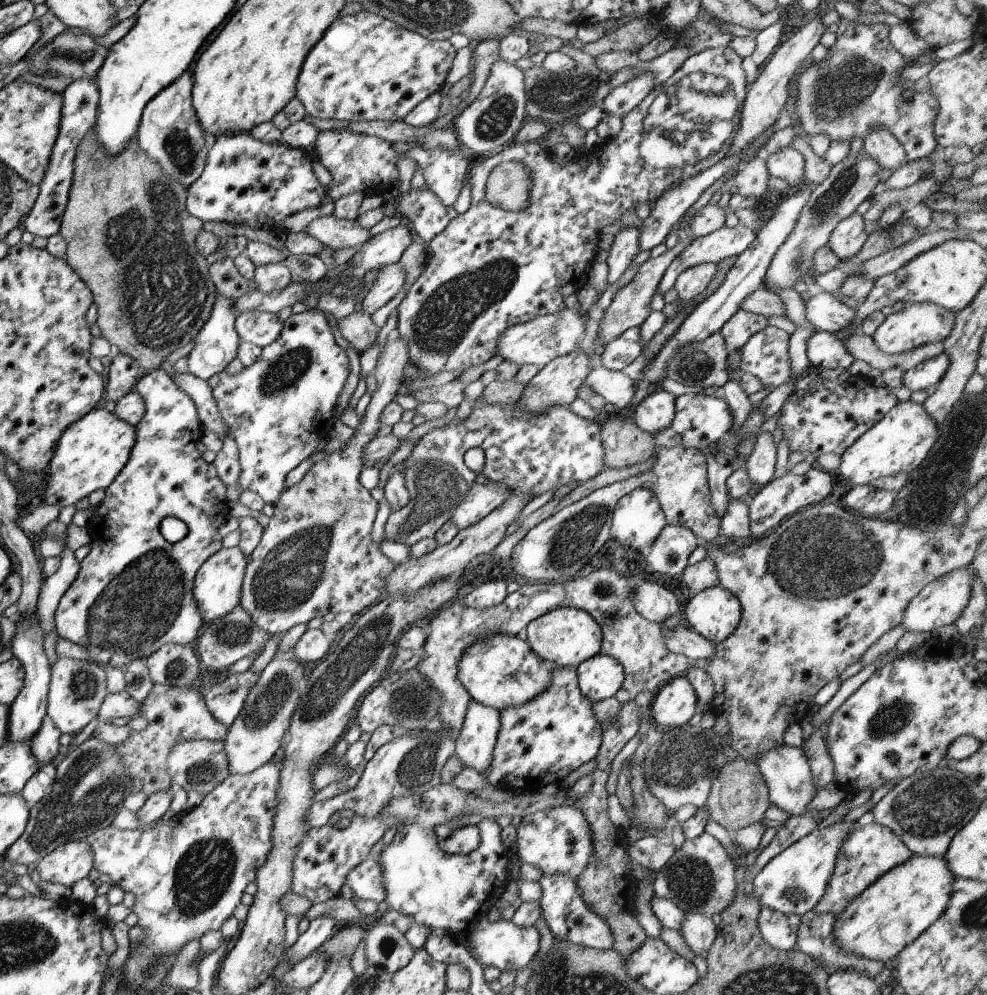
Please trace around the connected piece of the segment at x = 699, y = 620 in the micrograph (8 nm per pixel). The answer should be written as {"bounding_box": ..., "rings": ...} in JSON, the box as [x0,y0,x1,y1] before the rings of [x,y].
{"bounding_box":[684,585,741,644],"rings":[[[719,585],[698,592],[684,608],[687,624],[713,644],[735,630],[741,614],[735,595]]]}

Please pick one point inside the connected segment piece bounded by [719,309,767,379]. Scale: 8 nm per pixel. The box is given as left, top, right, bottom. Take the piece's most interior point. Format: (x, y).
(743, 324)

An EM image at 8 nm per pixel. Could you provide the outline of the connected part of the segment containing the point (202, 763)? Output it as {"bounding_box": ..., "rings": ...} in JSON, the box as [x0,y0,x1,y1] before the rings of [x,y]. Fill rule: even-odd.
{"bounding_box":[167,739,229,794],"rings":[[[193,739],[176,744],[167,754],[167,772],[175,787],[201,794],[209,794],[217,784],[221,784],[229,776],[227,756],[223,750],[223,740]]]}

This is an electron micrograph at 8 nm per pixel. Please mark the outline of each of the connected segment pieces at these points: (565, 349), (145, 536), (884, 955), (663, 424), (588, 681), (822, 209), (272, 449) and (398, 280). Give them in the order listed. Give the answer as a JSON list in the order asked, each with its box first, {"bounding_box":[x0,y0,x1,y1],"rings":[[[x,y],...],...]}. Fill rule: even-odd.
[{"bounding_box":[495,284,599,368],"rings":[[[585,284],[577,292],[575,298],[579,302],[577,310],[569,310],[564,307],[563,310],[555,314],[543,314],[535,316],[527,322],[519,322],[515,326],[509,326],[499,334],[497,341],[497,350],[495,356],[500,356],[505,362],[513,362],[517,368],[523,365],[536,366],[543,368],[550,360],[564,354],[569,354],[572,350],[578,348],[578,344],[584,336],[585,322],[587,321],[587,310],[597,302],[599,298],[597,291],[590,284]]]},{"bounding_box":[54,368,229,668],"rings":[[[160,368],[149,372],[149,374],[140,376],[135,383],[134,390],[143,398],[145,414],[143,414],[143,418],[134,426],[135,442],[131,446],[129,458],[127,458],[125,466],[119,470],[119,474],[115,476],[113,482],[104,490],[103,500],[99,504],[96,504],[95,510],[93,510],[96,514],[91,516],[84,526],[90,538],[90,542],[88,543],[89,552],[79,562],[79,572],[77,572],[73,584],[59,598],[54,614],[55,632],[57,632],[57,636],[61,636],[61,638],[65,638],[65,640],[69,640],[69,642],[74,642],[81,646],[81,648],[85,648],[87,654],[89,654],[89,660],[87,662],[95,663],[100,667],[109,664],[109,666],[117,668],[123,666],[123,664],[127,665],[132,660],[148,657],[149,654],[153,654],[153,652],[165,644],[183,645],[193,642],[193,639],[199,634],[199,629],[204,624],[204,622],[201,622],[199,610],[197,610],[195,600],[193,600],[193,595],[191,594],[193,578],[199,566],[211,554],[221,548],[221,537],[217,530],[229,514],[228,501],[225,498],[225,485],[217,478],[214,463],[207,463],[201,459],[201,447],[198,445],[197,440],[202,434],[202,429],[196,415],[195,404],[191,402],[191,398],[181,388],[175,386],[175,383]],[[167,516],[173,516],[173,518],[181,520],[187,526],[187,534],[185,534],[183,540],[170,543],[161,538],[161,534],[159,534],[159,523],[163,518],[167,518]]]},{"bounding_box":[831,855,954,964],"rings":[[[911,855],[911,858],[899,866],[882,874],[839,912],[839,916],[835,917],[831,928],[835,946],[839,946],[839,950],[843,950],[847,954],[853,954],[855,958],[868,958],[885,964],[892,963],[903,947],[907,946],[909,942],[913,942],[947,908],[947,902],[951,898],[953,878],[954,876],[949,872],[947,862],[943,857]]]},{"bounding_box":[631,388,675,434],"rings":[[[659,388],[635,406],[631,419],[639,430],[649,434],[665,430],[670,426],[675,414],[674,400],[675,396],[672,393]]]},{"bounding_box":[576,653,622,702],"rings":[[[597,653],[576,666],[578,689],[590,702],[613,696],[622,688],[622,680],[622,666],[611,656]]]},{"bounding_box":[763,149,879,292],"rings":[[[865,149],[857,152],[857,156],[853,156],[848,152],[847,156],[841,162],[830,168],[828,176],[818,185],[815,185],[809,198],[805,200],[795,220],[793,230],[787,234],[785,242],[780,244],[767,266],[763,285],[765,290],[785,290],[792,292],[793,285],[801,282],[805,275],[813,274],[813,256],[817,250],[821,250],[828,243],[829,235],[832,230],[843,218],[851,216],[855,212],[855,208],[865,199],[870,199],[877,191],[879,181],[879,164],[875,164],[875,160],[865,154]]]},{"bounding_box":[206,307,349,505],"rings":[[[307,307],[305,311],[291,314],[289,318],[286,318],[282,321],[282,329],[280,330],[279,336],[261,349],[259,356],[255,362],[252,362],[247,368],[243,367],[239,374],[233,374],[233,376],[229,376],[224,371],[219,374],[214,374],[206,380],[206,383],[209,385],[211,389],[211,396],[215,401],[217,412],[219,412],[219,416],[221,420],[223,420],[223,424],[225,424],[225,428],[227,428],[227,436],[231,436],[233,438],[233,442],[235,442],[235,446],[237,446],[238,450],[238,462],[239,468],[241,468],[241,472],[239,472],[239,488],[241,491],[244,490],[253,490],[259,494],[259,498],[263,500],[265,504],[274,505],[281,494],[281,491],[285,487],[285,477],[290,470],[293,470],[295,466],[297,466],[300,462],[303,462],[306,458],[315,451],[315,448],[319,446],[319,442],[322,441],[323,437],[327,434],[328,428],[331,425],[331,418],[334,413],[334,407],[336,406],[335,400],[337,400],[337,396],[341,392],[341,388],[343,388],[343,384],[345,383],[345,378],[347,378],[347,374],[349,374],[349,364],[347,360],[347,356],[345,354],[345,350],[343,347],[335,344],[335,338],[333,338],[333,334],[331,333],[331,325],[327,322],[327,318],[325,318],[325,313],[321,312],[321,310],[314,307],[310,309]]]},{"bounding_box":[362,262,405,316],"rings":[[[398,262],[381,267],[377,272],[377,278],[373,280],[373,284],[362,300],[362,311],[371,316],[373,312],[384,306],[399,292],[403,286],[404,278],[405,272],[401,270],[401,265]]]}]

